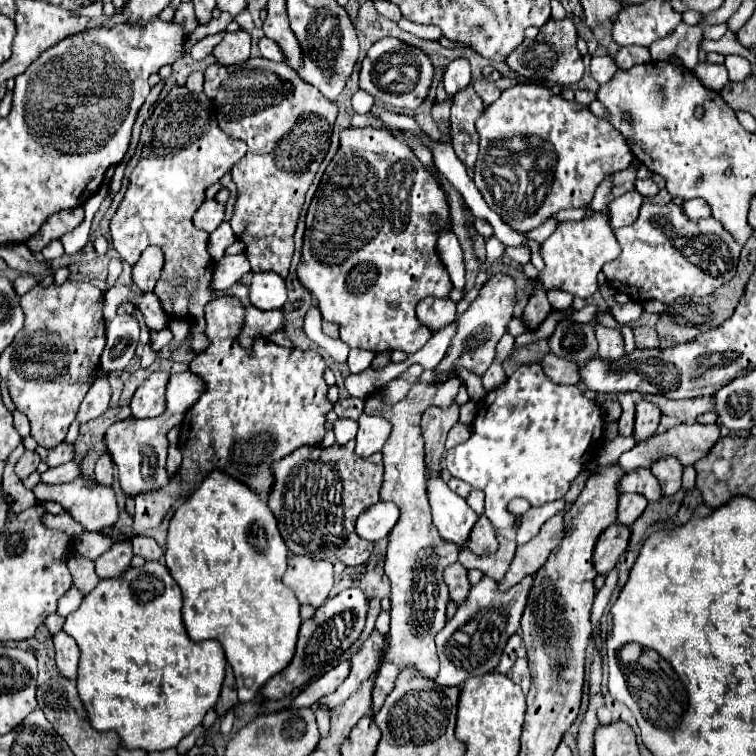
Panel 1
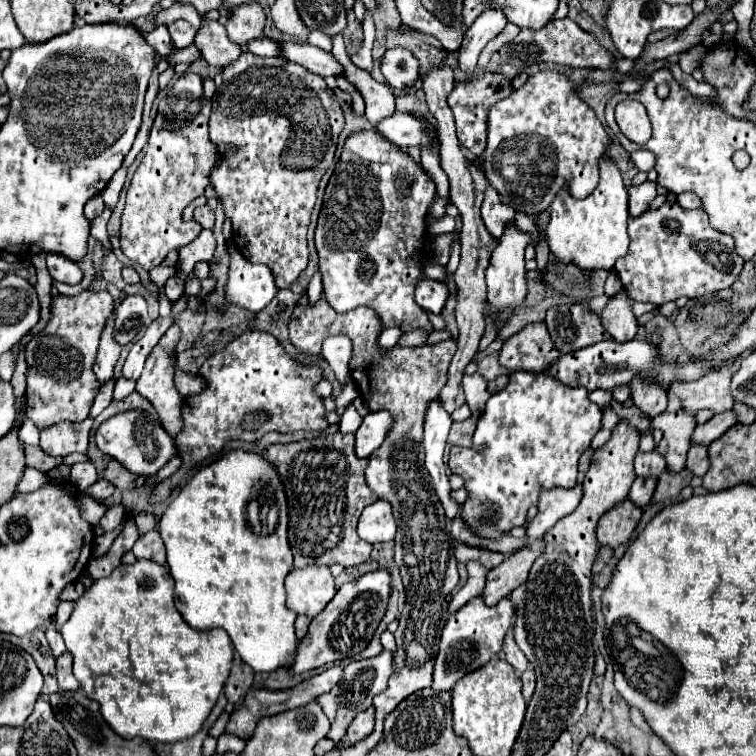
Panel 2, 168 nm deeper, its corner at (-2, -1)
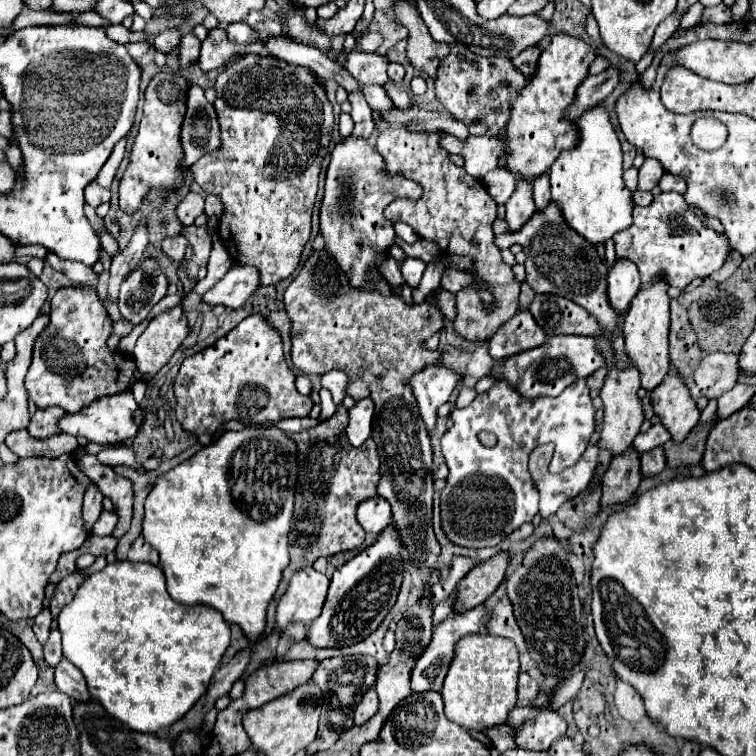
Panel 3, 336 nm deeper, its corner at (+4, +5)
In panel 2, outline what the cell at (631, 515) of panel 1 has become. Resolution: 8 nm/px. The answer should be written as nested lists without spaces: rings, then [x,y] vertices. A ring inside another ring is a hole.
[[[636,477],[628,495],[630,501],[638,501],[638,505],[646,507],[654,495],[656,483],[658,483],[658,477]]]

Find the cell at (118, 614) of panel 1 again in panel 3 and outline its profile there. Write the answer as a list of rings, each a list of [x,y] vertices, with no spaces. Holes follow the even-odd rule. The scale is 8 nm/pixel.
[[[116,561],[106,565],[102,571],[96,571],[92,575],[86,577],[86,581],[80,585],[80,589],[76,591],[72,603],[68,603],[60,615],[58,615],[58,625],[60,625],[60,633],[62,633],[62,647],[64,647],[64,657],[76,665],[88,683],[88,691],[90,695],[100,701],[100,705],[114,717],[120,719],[122,723],[126,723],[128,727],[132,727],[134,731],[140,733],[158,733],[162,727],[170,727],[172,723],[176,723],[178,719],[182,719],[192,707],[194,703],[204,695],[204,691],[208,691],[210,679],[216,671],[216,667],[220,665],[220,659],[224,655],[224,651],[230,645],[230,625],[222,619],[220,613],[216,613],[216,609],[210,607],[184,607],[180,603],[174,603],[172,597],[166,591],[166,579],[164,573],[160,571],[158,565],[152,563],[132,563],[132,561]]]

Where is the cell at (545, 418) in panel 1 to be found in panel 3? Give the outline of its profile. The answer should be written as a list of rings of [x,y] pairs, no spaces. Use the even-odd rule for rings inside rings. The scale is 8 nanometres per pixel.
[[[584,379],[574,381],[566,387],[558,397],[544,397],[544,399],[524,399],[510,383],[498,381],[486,393],[478,395],[468,407],[454,409],[452,421],[454,425],[442,435],[442,455],[450,469],[446,479],[446,487],[442,491],[442,527],[450,541],[464,545],[464,547],[494,547],[502,539],[506,539],[514,529],[522,523],[532,521],[532,517],[539,511],[539,493],[528,470],[528,461],[532,449],[554,443],[554,457],[550,461],[550,473],[560,473],[572,463],[580,459],[584,453],[588,439],[594,431],[594,405],[590,399],[590,389],[586,387]],[[480,431],[490,431],[498,437],[498,445],[486,449],[478,441]]]

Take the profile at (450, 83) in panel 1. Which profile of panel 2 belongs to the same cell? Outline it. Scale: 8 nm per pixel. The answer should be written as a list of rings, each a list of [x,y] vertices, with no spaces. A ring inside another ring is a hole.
[[[486,9],[478,15],[478,19],[468,27],[462,47],[458,51],[458,67],[464,73],[472,73],[476,69],[476,61],[480,51],[486,47],[490,39],[494,39],[506,25],[506,15],[500,9]]]

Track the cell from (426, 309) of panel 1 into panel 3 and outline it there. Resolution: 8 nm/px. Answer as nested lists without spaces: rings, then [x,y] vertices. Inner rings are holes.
[[[406,257],[406,261],[402,263],[402,275],[406,279],[406,283],[416,289],[420,285],[420,279],[424,275],[424,269],[426,269],[426,263],[418,261],[418,259],[412,259],[412,257]]]

